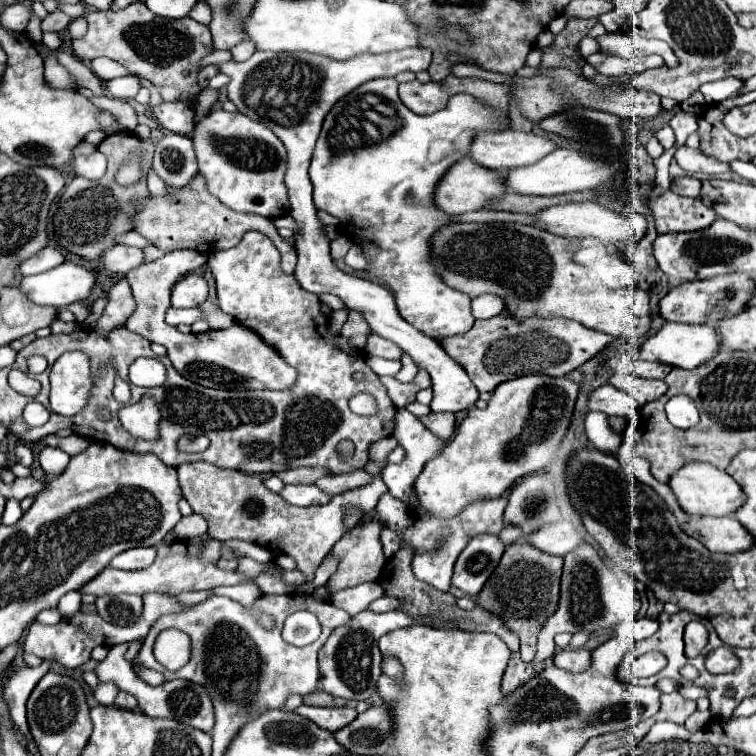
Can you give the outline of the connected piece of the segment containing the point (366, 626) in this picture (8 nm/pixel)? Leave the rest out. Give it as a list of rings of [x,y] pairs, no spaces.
[[[363,610],[347,626],[335,628],[327,642],[319,650],[319,670],[321,670],[321,680],[319,688],[329,692],[331,696],[339,696],[345,700],[367,700],[371,694],[377,690],[377,680],[381,676],[381,652],[379,652],[379,638],[391,630],[403,628],[403,626],[415,626],[415,624],[425,624],[425,626],[437,626],[445,630],[455,630],[457,626],[453,622],[439,622],[435,618],[423,616],[415,618],[411,614],[405,614],[401,610],[395,612],[371,612]]]

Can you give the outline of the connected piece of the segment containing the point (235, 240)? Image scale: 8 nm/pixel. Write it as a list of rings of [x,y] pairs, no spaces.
[[[195,176],[189,186],[181,188],[181,190],[173,190],[173,202],[169,202],[165,198],[145,200],[141,204],[141,210],[135,216],[135,230],[139,234],[143,234],[147,240],[151,240],[157,248],[163,248],[163,250],[193,248],[203,254],[211,254],[217,250],[237,246],[245,232],[257,230],[257,232],[263,232],[265,236],[269,236],[271,242],[281,252],[283,272],[293,274],[295,264],[297,264],[297,252],[295,252],[293,244],[279,236],[277,228],[273,226],[273,222],[269,218],[247,214],[247,212],[235,212],[235,210],[227,208],[225,204],[219,204],[219,200],[215,200],[215,196],[211,196],[211,192],[207,192],[207,184],[205,184],[203,176]]]

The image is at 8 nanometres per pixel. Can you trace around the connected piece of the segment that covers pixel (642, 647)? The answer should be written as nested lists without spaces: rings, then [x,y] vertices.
[[[681,610],[677,614],[661,614],[659,616],[659,622],[661,622],[661,628],[657,630],[657,634],[653,634],[651,638],[645,638],[641,642],[635,642],[635,646],[629,650],[629,654],[625,656],[623,664],[617,668],[617,678],[621,680],[629,680],[625,678],[627,676],[627,670],[631,666],[633,660],[637,660],[639,656],[643,656],[645,652],[651,652],[651,650],[659,650],[667,656],[669,660],[669,666],[665,666],[657,676],[653,676],[653,684],[661,678],[673,678],[677,680],[679,684],[683,684],[685,680],[681,678],[679,670],[681,666],[689,664],[689,658],[685,658],[685,652],[683,652],[683,628],[687,622],[695,620],[697,616],[693,612],[687,612],[687,610]]]

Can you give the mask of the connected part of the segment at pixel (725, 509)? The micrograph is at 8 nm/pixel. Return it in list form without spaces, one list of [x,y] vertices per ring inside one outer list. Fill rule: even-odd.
[[[691,462],[685,464],[683,468],[679,468],[671,480],[669,486],[673,488],[681,508],[687,514],[697,514],[697,516],[729,516],[733,514],[739,504],[745,504],[745,496],[743,490],[739,488],[739,484],[725,472],[719,470],[707,462]]]

